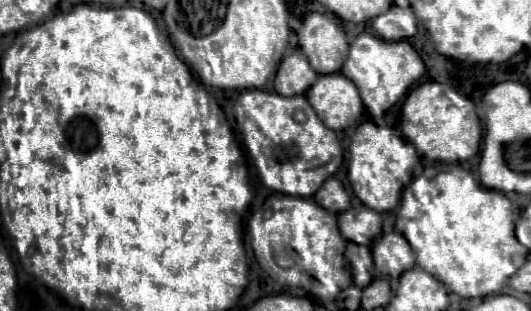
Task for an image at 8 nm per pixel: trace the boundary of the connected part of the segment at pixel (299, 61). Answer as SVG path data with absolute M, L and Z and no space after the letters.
M293 51L285 57L275 75L275 91L279 95L303 95L317 81L317 73L311 69L307 57L301 51Z

